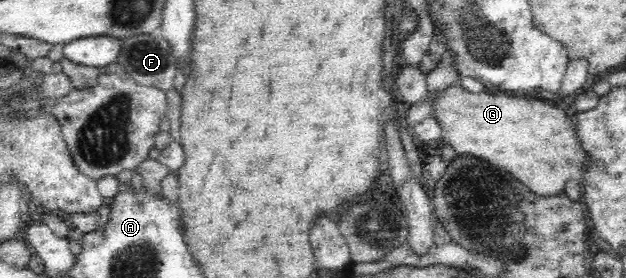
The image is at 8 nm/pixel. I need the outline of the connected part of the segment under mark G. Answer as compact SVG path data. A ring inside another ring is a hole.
M450 84L442 91L436 91L430 97L431 116L440 124L437 140L440 146L448 145L460 156L477 157L511 173L518 181L541 196L556 194L565 189L570 179L580 181L581 173L589 164L587 155L581 149L579 139L572 121L556 102L540 99L528 99L524 94L470 93L461 84Z

